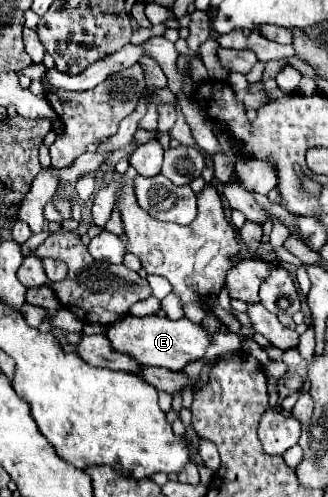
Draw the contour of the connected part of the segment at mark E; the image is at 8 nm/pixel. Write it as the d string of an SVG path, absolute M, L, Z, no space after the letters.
M126 315L122 317L122 321L110 325L106 335L116 351L132 355L140 365L156 365L156 367L166 367L170 371L180 371L188 363L200 361L206 355L208 345L212 343L212 335L200 323L192 323L186 317L172 321L162 315L152 315L142 319Z

